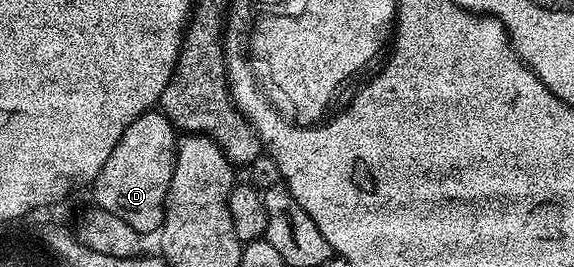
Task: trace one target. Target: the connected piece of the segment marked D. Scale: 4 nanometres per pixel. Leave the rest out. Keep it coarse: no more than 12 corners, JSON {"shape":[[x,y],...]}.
{"shape":[[147,110],[93,180],[143,236],[164,225],[177,131]]}

